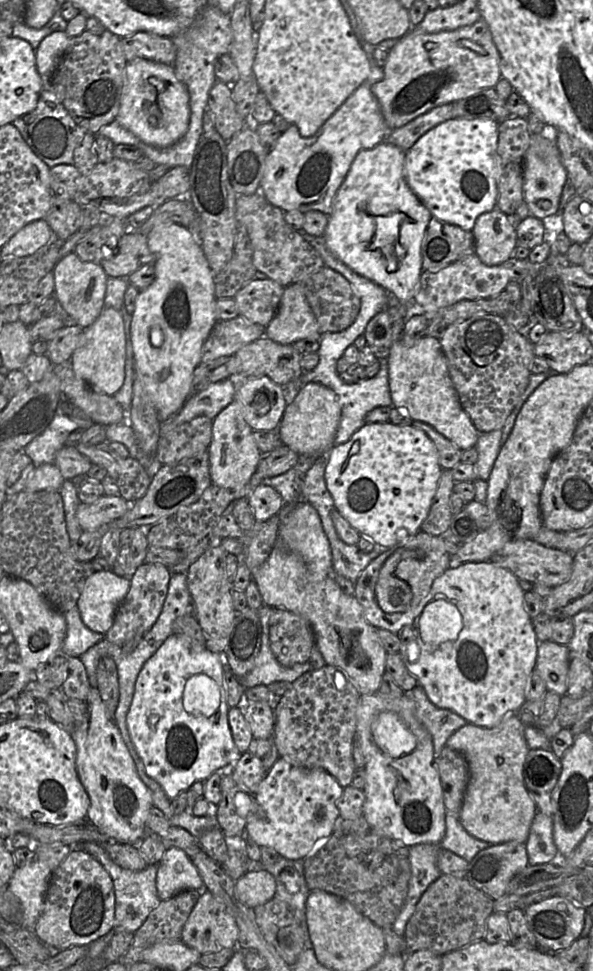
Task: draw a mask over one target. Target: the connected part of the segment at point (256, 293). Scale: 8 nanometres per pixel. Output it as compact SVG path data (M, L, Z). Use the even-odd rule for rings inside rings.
M252 279L233 298L239 315L267 327L277 313L284 290L272 279Z

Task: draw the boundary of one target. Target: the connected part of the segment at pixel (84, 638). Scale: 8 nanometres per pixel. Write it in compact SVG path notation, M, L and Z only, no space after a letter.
M77 605L64 613L67 630L60 653L79 658L89 648L99 643L104 635L90 630L82 621Z

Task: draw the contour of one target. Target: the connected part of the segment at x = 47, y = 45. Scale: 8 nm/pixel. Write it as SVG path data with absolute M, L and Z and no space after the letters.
M65 31L53 32L46 36L35 50L36 67L43 80L44 87L45 82L50 80L56 70L69 41L70 37Z

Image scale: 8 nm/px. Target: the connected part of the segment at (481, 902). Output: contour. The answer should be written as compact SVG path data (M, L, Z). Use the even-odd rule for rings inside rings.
M441 875L422 894L415 911L408 920L404 933L403 955L429 950L437 955L463 948L484 940L486 923L494 912L494 900L473 886L466 878Z

